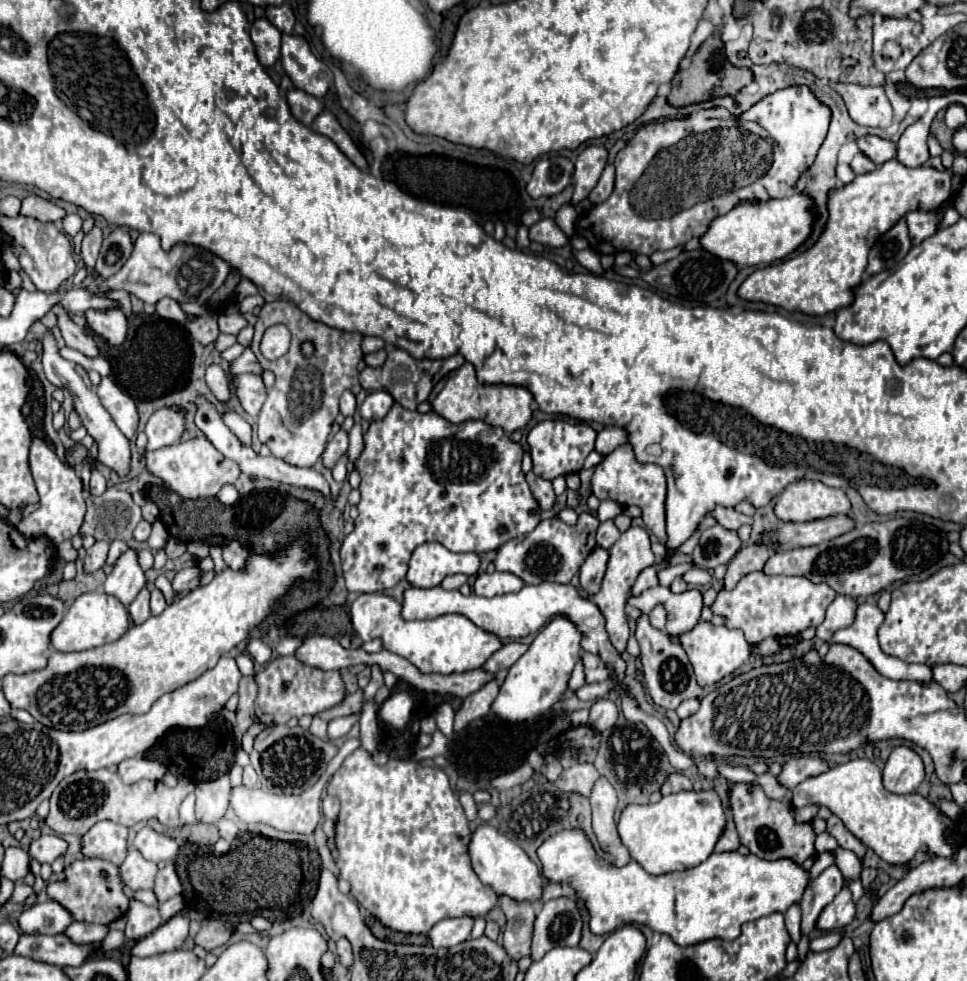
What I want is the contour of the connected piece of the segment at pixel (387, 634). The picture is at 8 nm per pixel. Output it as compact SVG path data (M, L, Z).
M380 592L360 594L352 604L352 626L362 640L380 638L382 646L406 660L410 660L420 672L438 672L438 674L454 674L468 672L480 668L502 642L494 636L478 628L462 614L444 614L434 620L404 620L400 616L402 604Z

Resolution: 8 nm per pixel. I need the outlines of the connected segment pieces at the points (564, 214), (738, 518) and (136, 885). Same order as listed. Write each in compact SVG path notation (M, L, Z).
M564 204L558 212L556 212L556 224L560 226L560 230L566 234L566 236L572 236L574 234L574 222L576 222L576 210L574 206L570 204Z
M716 506L706 516L716 518L716 522L722 524L724 528L728 528L728 530L738 530L742 524L752 524L750 516L744 516L744 514L736 512L734 508L724 508L724 506Z
M130 848L124 864L120 866L120 874L132 890L152 890L156 872L156 862L148 862L136 848Z

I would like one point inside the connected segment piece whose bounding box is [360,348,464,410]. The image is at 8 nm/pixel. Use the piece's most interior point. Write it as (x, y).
(409, 381)

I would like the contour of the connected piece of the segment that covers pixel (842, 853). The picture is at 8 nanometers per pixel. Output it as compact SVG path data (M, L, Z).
M838 846L836 849L835 864L840 868L846 880L858 880L862 872L862 864L859 858L851 851Z

